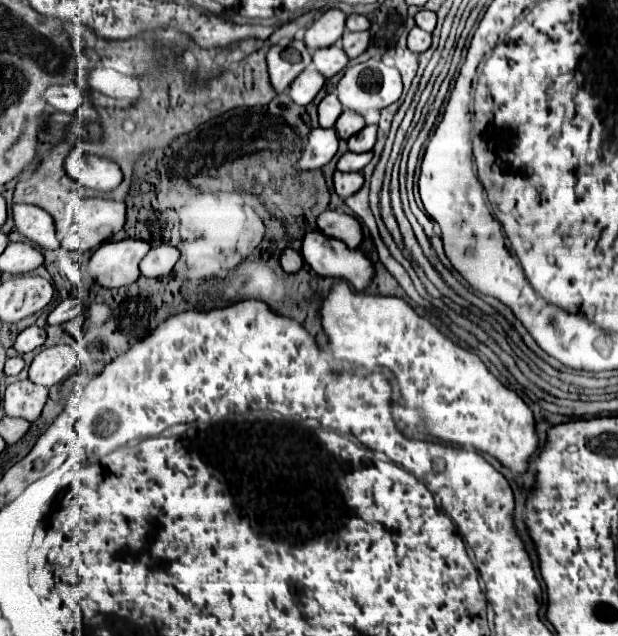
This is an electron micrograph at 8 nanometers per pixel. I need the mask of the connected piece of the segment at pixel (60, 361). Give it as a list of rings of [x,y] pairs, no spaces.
[[[52,346],[42,350],[30,364],[30,380],[42,386],[54,386],[64,380],[76,366],[76,352],[72,346]]]

